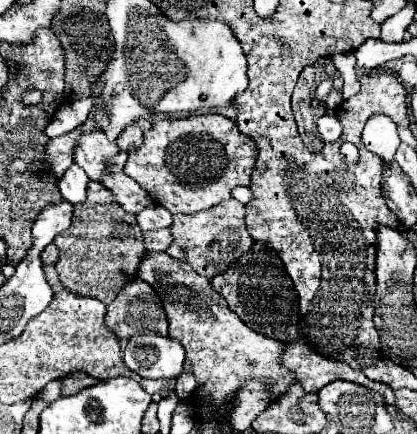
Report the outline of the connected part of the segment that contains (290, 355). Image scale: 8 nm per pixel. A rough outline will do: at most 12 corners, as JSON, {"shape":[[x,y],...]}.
{"shape":[[304,341],[286,345],[282,365],[308,393],[336,379],[370,379],[346,363],[318,355]]}

